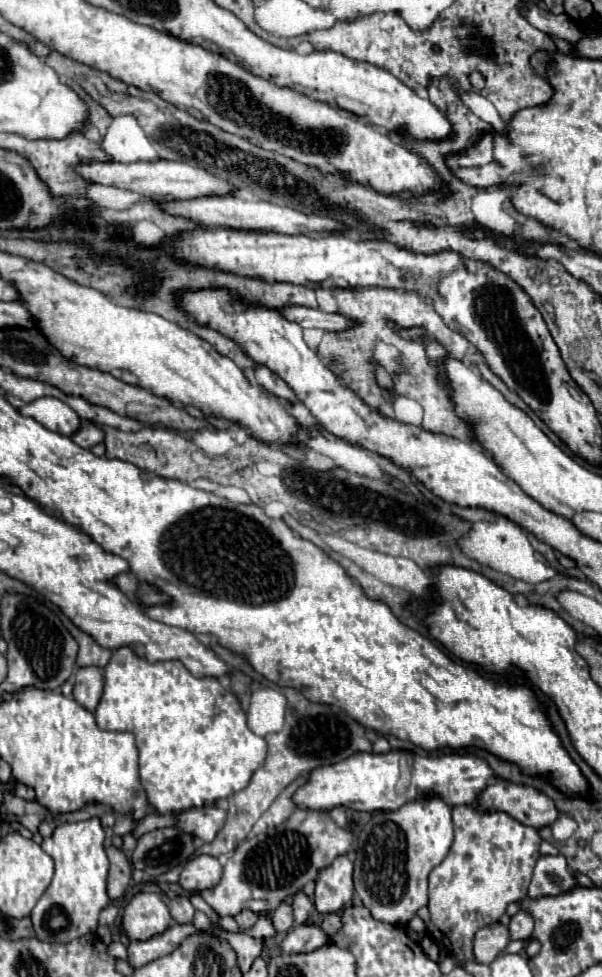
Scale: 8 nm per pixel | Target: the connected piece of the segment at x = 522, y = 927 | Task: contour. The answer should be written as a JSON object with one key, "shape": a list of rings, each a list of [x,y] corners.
{"shape":[[[520,910],[516,916],[512,916],[508,930],[510,930],[512,940],[518,940],[518,938],[528,940],[534,930],[534,918],[526,910]]]}

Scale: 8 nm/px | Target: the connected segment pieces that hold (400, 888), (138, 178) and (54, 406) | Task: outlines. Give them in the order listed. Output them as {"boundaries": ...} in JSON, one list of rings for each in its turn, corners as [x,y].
{"boundaries":[[[[424,796],[404,804],[392,812],[372,812],[372,818],[358,834],[356,862],[354,862],[354,888],[364,906],[380,922],[406,926],[418,908],[428,904],[428,874],[448,854],[452,846],[452,808],[440,796]]],[[[168,160],[130,162],[130,164],[122,164],[122,162],[82,162],[80,166],[76,166],[76,174],[80,174],[88,182],[132,190],[132,192],[144,194],[144,196],[148,196],[156,202],[226,194],[226,192],[232,190],[232,186],[226,180],[208,174],[204,168],[194,168],[194,166],[184,164],[184,162],[168,162]]],[[[40,398],[20,408],[20,412],[24,416],[36,418],[42,426],[48,426],[48,430],[56,430],[64,436],[72,436],[80,430],[80,418],[76,412],[56,398]]]]}

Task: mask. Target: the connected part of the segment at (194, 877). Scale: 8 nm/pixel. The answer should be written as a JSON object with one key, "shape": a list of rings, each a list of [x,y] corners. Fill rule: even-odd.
{"shape":[[[196,856],[192,858],[182,874],[180,874],[180,886],[186,892],[202,892],[220,882],[222,866],[214,856]]]}

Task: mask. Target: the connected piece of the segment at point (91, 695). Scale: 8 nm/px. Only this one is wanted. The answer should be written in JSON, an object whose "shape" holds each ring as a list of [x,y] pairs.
{"shape":[[[96,666],[78,668],[76,684],[74,684],[74,698],[78,704],[82,704],[86,710],[94,712],[102,698],[102,688],[104,688],[104,676],[102,676],[100,668],[96,668]]]}

